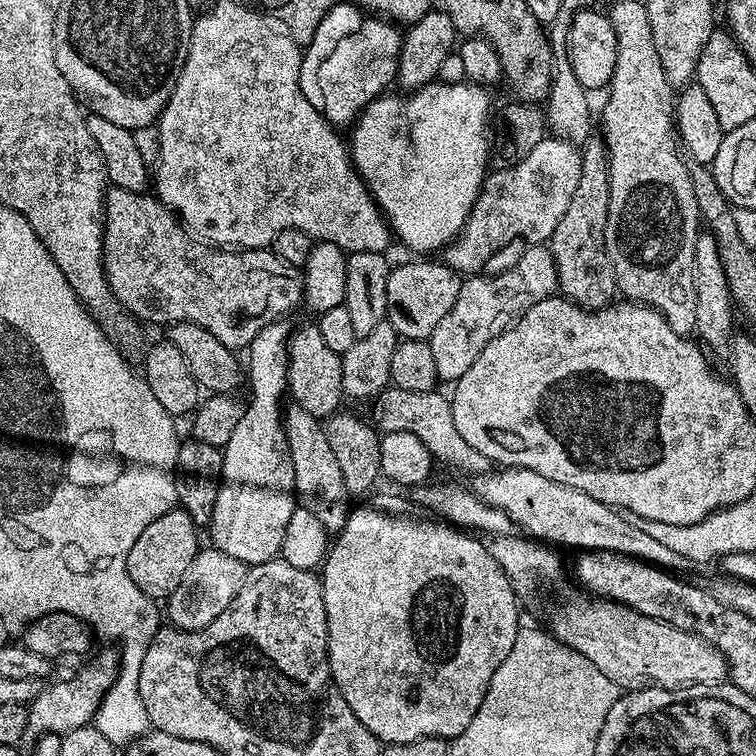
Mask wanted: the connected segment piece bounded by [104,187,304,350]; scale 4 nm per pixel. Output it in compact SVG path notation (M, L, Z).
M109 187L104 193L104 273L114 298L118 298L120 305L130 315L136 317L137 321L143 322L145 325L148 323L161 324L161 326L177 324L178 322L194 322L194 326L202 326L202 330L210 330L210 334L214 334L214 338L218 338L218 342L222 342L222 346L233 350L247 349L248 345L254 342L257 334L266 326L270 326L275 320L284 320L287 317L287 312L294 311L298 306L301 307L304 298L304 277L301 269L282 262L282 258L278 258L271 250L263 248L229 250L209 246L193 238L188 229L180 223L176 213L167 208L155 195L144 192L127 192L114 187Z

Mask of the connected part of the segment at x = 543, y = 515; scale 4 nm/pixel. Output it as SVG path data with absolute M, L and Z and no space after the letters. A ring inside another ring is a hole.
M504 468L494 472L477 475L473 479L476 481L470 484L472 491L490 506L501 508L517 529L531 539L552 546L565 544L575 550L617 552L644 560L647 564L655 564L657 568L673 574L687 573L684 571L690 568L689 560L682 558L682 554L661 546L655 538L639 532L635 526L630 526L630 522L626 522L617 509L598 502L598 498L590 498L590 494L582 494L582 490L562 486L562 482L550 482L550 478L542 478L542 474L525 468Z

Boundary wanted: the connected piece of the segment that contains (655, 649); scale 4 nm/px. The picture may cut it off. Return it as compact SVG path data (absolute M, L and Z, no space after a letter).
M579 594L580 596L564 596L552 608L548 620L550 631L557 640L560 640L572 651L582 654L582 658L590 658L590 662L594 662L594 666L598 666L598 670L602 670L602 674L606 674L606 678L610 678L610 682L614 682L617 689L624 692L641 692L643 688L689 688L690 686L714 686L715 684L723 684L729 679L728 663L724 660L724 655L718 651L713 644L706 643L701 636L696 636L692 632L687 632L684 628L675 628L673 624L667 624L661 620L654 618L646 618L644 614L638 614L632 608L627 608L625 604L619 604L613 600L605 600L597 598L591 594Z

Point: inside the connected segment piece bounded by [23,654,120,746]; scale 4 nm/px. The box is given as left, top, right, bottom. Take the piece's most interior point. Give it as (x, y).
(71, 704)

